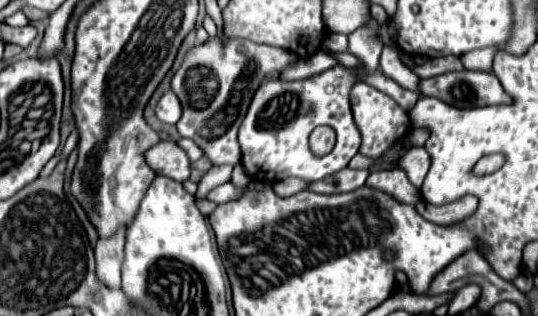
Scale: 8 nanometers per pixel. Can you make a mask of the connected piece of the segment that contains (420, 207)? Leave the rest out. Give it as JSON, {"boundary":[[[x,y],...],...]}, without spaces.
{"boundary":[[[464,195],[462,199],[456,199],[446,205],[430,205],[424,199],[420,199],[416,204],[416,210],[426,221],[432,221],[438,225],[452,225],[472,215],[476,205],[478,205],[478,199],[474,195]]]}

